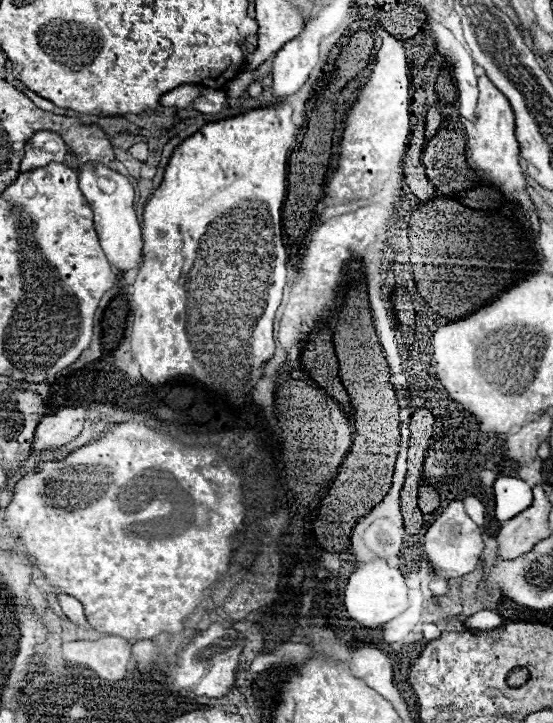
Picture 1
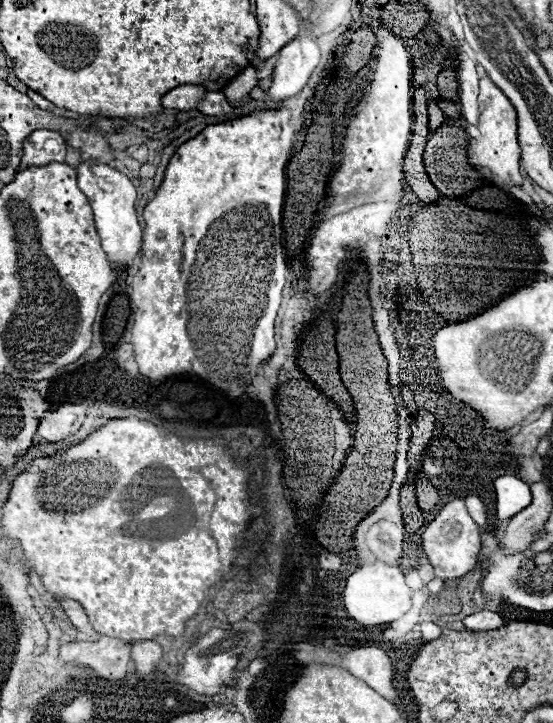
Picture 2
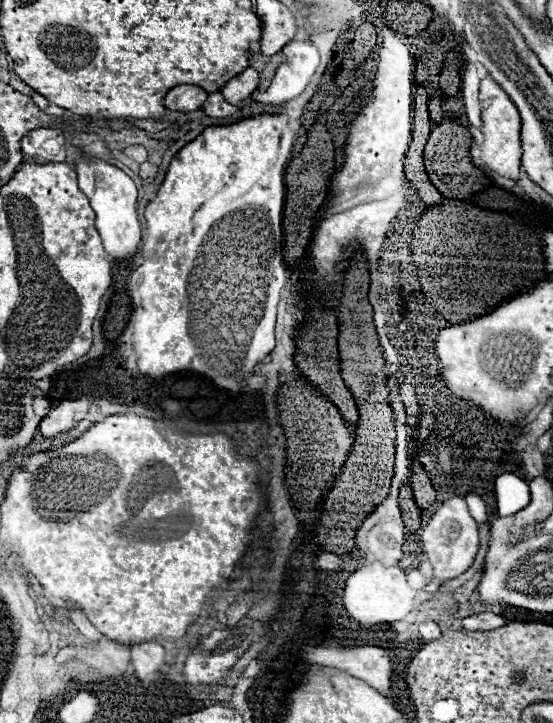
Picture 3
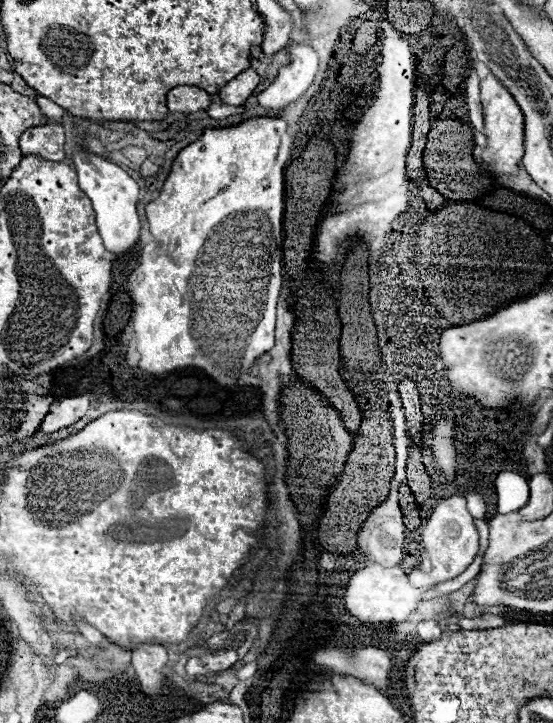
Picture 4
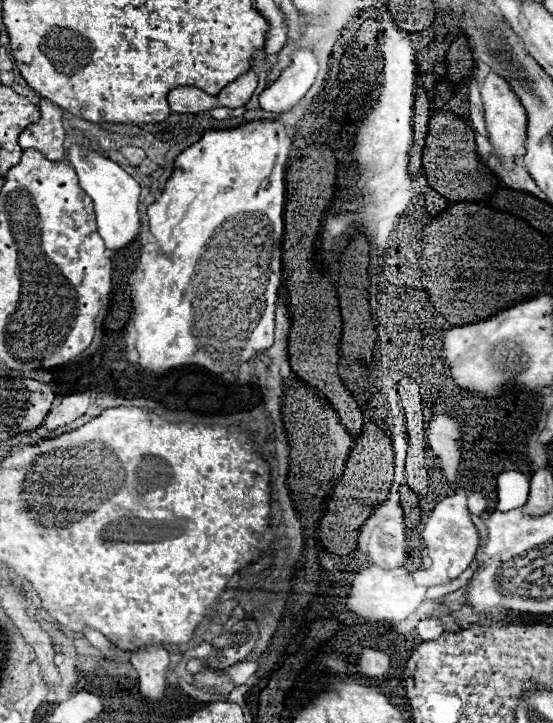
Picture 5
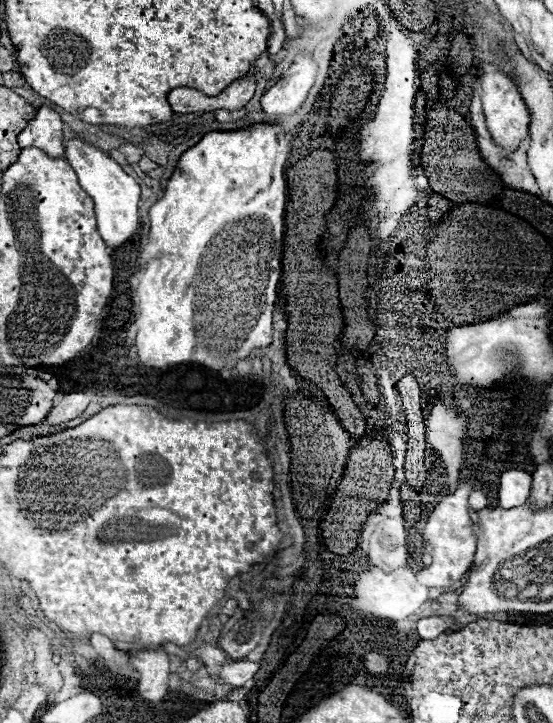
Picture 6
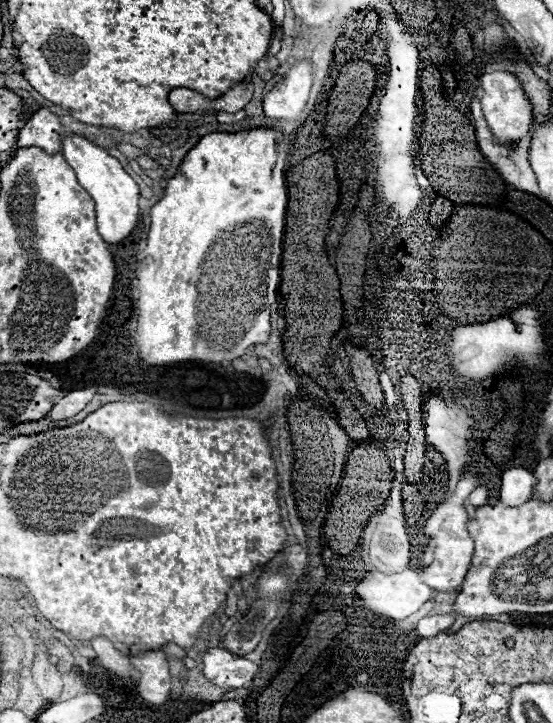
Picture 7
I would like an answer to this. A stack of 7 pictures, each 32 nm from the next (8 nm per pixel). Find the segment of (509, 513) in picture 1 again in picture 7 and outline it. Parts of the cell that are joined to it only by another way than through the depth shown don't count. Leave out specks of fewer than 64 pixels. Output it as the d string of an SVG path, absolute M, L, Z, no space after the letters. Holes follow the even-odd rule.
M512 468L502 474L502 488L500 488L500 498L506 506L518 506L526 500L530 500L534 492L534 474L526 468Z

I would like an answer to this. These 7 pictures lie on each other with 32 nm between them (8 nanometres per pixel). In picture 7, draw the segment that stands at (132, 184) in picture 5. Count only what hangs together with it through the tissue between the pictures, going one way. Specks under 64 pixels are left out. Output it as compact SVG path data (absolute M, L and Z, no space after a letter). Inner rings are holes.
M80 134L62 136L62 154L68 160L68 164L74 168L82 188L96 202L96 220L98 220L100 236L110 244L124 240L136 228L138 222L138 198L140 198L138 184L132 180L132 176L122 168L122 164L114 156L110 156L104 148L96 146L94 142L90 142Z

